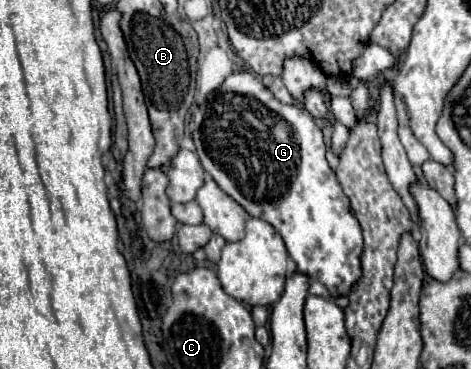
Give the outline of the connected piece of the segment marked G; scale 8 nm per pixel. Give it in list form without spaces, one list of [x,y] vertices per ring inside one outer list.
[[[233,72],[221,88],[193,112],[191,134],[197,146],[199,160],[207,174],[253,218],[269,222],[283,238],[289,256],[295,262],[295,272],[319,280],[331,298],[347,296],[361,278],[363,236],[359,220],[355,218],[349,198],[329,168],[325,140],[315,118],[303,106],[281,104],[251,72]]]

